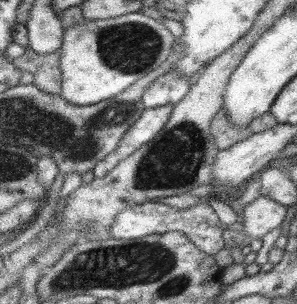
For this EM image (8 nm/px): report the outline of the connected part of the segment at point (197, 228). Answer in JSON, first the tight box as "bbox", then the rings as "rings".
{"bbox":[110,200,224,255],"rings":[[[148,200],[120,211],[112,224],[110,235],[116,239],[136,239],[143,237],[144,234],[162,235],[169,231],[179,231],[200,251],[208,255],[216,255],[224,247],[224,242],[222,242],[222,237],[220,236],[224,227],[216,217],[214,210],[207,203],[197,202],[190,207],[178,209],[164,203]]]}

